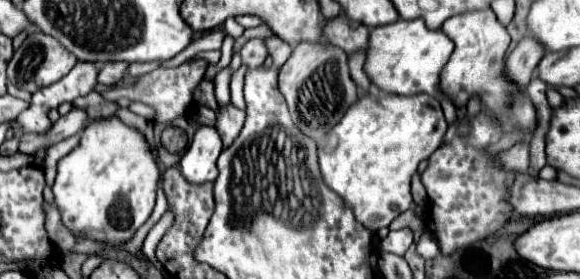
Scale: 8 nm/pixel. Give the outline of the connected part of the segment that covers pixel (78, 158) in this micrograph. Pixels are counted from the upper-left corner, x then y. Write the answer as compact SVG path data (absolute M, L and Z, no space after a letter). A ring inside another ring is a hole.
M113 115L89 121L89 125L81 133L79 145L71 153L59 159L53 195L61 211L61 219L71 233L79 233L87 239L97 239L97 241L123 243L131 239L133 233L149 219L155 207L157 185L159 185L159 167L155 163L155 155L151 151L149 141L141 131L125 125L119 117Z

